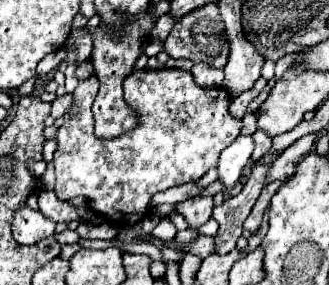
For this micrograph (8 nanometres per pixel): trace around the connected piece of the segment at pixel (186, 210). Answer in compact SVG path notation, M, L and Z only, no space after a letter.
M205 196L205 198L189 198L185 202L175 204L177 212L189 222L189 228L197 230L199 226L203 226L209 218L211 218L211 210L213 210L213 196Z

